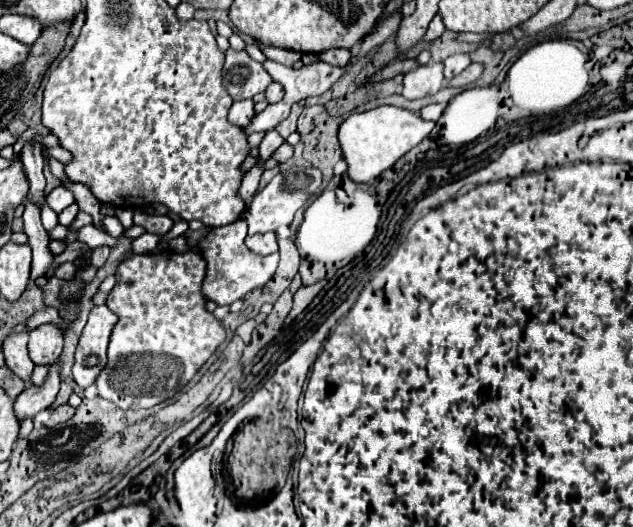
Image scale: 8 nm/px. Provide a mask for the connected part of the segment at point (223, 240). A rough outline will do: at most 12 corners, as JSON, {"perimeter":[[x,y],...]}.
{"perimeter":[[246,221],[198,241],[206,261],[202,297],[232,305],[264,287],[278,253],[244,245]]}

